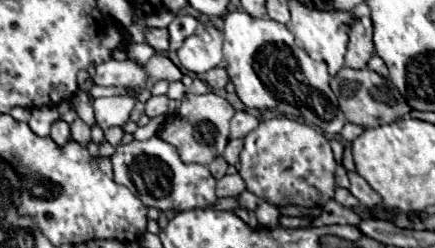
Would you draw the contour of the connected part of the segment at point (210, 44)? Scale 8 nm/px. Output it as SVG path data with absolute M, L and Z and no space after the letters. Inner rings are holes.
M205 27L201 35L191 35L189 39L185 39L177 55L185 69L201 75L221 65L223 61L221 45L223 45L223 33L215 27Z

